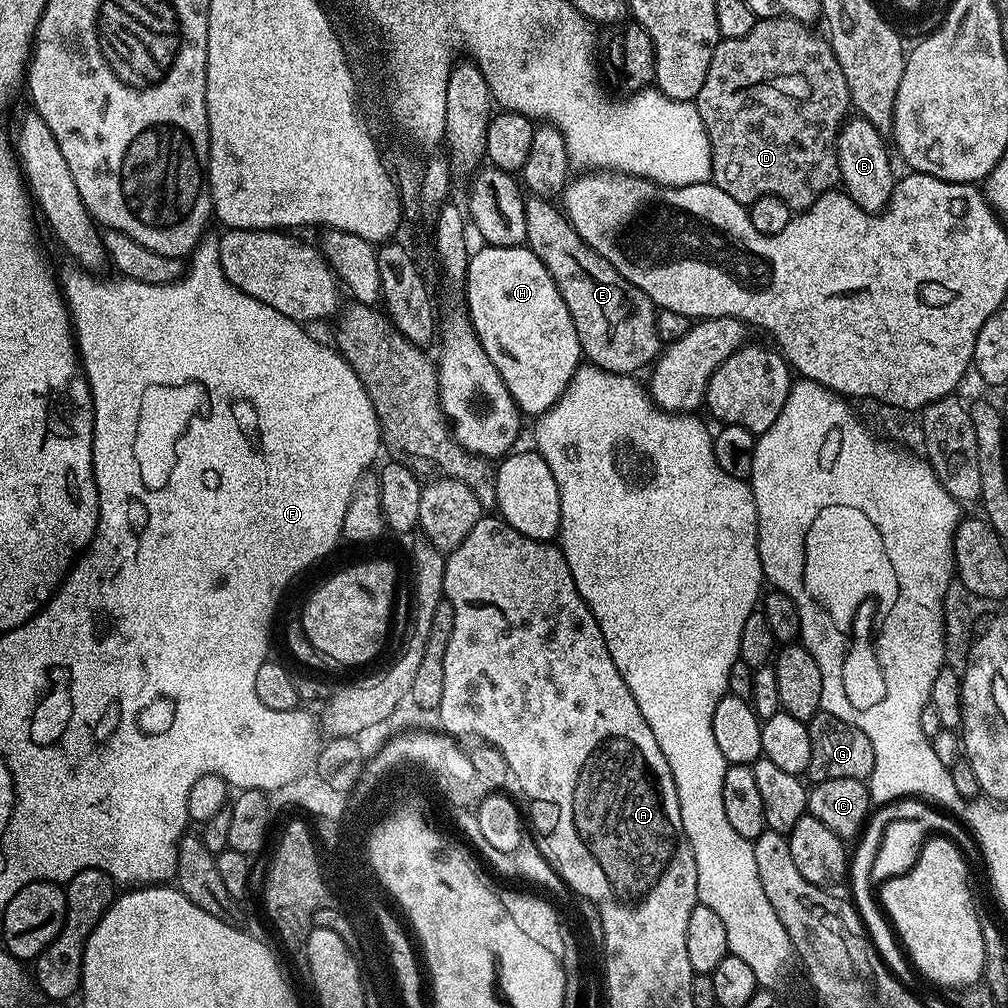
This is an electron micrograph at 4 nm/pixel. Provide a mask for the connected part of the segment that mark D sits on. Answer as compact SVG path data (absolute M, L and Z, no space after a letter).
M770 16L757 19L754 30L750 34L742 34L742 38L721 39L720 45L714 50L714 58L710 58L710 70L706 70L706 82L702 82L702 90L698 90L695 98L696 109L704 123L704 129L710 142L712 155L711 183L721 188L730 198L734 198L741 206L753 204L763 196L777 196L792 208L793 213L799 214L809 208L824 192L831 192L841 183L839 172L839 154L837 140L842 131L842 125L852 108L852 95L846 84L846 74L838 64L831 44L823 35L820 36L809 25L789 16Z

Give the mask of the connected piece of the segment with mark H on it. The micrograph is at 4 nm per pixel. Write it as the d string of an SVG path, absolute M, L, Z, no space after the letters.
M480 246L468 257L467 284L466 311L482 350L486 350L498 374L502 374L502 382L506 382L506 390L510 390L510 398L514 398L521 413L525 417L539 418L554 406L554 402L558 402L558 398L562 398L566 386L582 364L578 330L574 330L574 318L570 318L566 302L562 302L554 278L550 278L546 266L542 266L539 258L526 246Z

